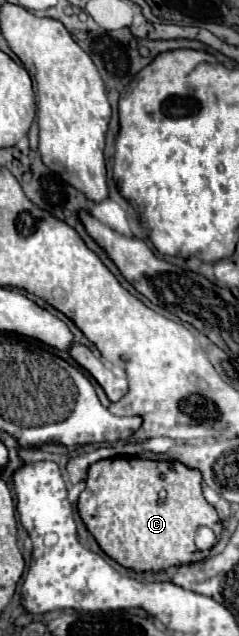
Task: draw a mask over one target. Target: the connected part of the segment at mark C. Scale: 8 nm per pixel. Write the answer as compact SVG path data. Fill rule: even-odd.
M115 458L95 462L87 474L87 488L79 496L79 514L101 550L121 566L135 572L163 572L169 566L201 562L205 560L205 552L201 552L193 542L197 526L205 524L211 526L217 536L221 534L219 514L203 498L201 472L181 462L155 462L143 458ZM159 490L167 492L165 502L159 502Z

